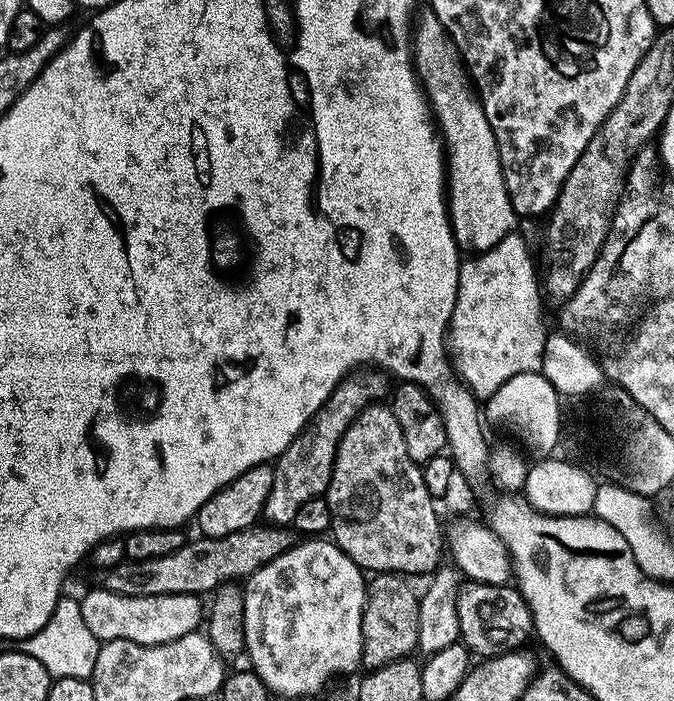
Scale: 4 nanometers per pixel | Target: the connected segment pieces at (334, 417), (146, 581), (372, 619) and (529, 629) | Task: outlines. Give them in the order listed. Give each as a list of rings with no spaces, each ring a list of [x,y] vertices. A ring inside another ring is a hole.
[[[383,371],[368,372],[357,380],[345,379],[334,389],[332,397],[318,409],[307,429],[308,452],[299,446],[287,448],[281,456],[276,457],[274,467],[274,486],[270,486],[268,501],[264,504],[264,516],[292,517],[306,502],[323,497],[328,491],[332,477],[332,467],[336,461],[336,450],[340,447],[340,437],[351,424],[352,419],[369,404],[383,401],[389,395],[389,377]],[[388,379],[388,380],[387,380]],[[385,395],[385,396],[384,396]]]
[[[253,526],[222,538],[205,536],[189,539],[179,550],[162,558],[125,559],[103,573],[103,587],[114,594],[126,596],[212,594],[227,581],[237,581],[240,576],[255,577],[261,570],[267,569],[274,558],[294,547],[293,533],[287,527],[260,527]]]
[[[381,572],[373,575],[367,585],[362,610],[364,645],[360,655],[361,665],[365,669],[381,668],[395,660],[411,657],[417,651],[420,601],[418,592],[415,592],[407,582],[409,583],[403,575]]]
[[[461,583],[457,594],[457,620],[465,648],[476,658],[504,655],[525,647],[533,635],[532,611],[519,591],[512,586]]]

